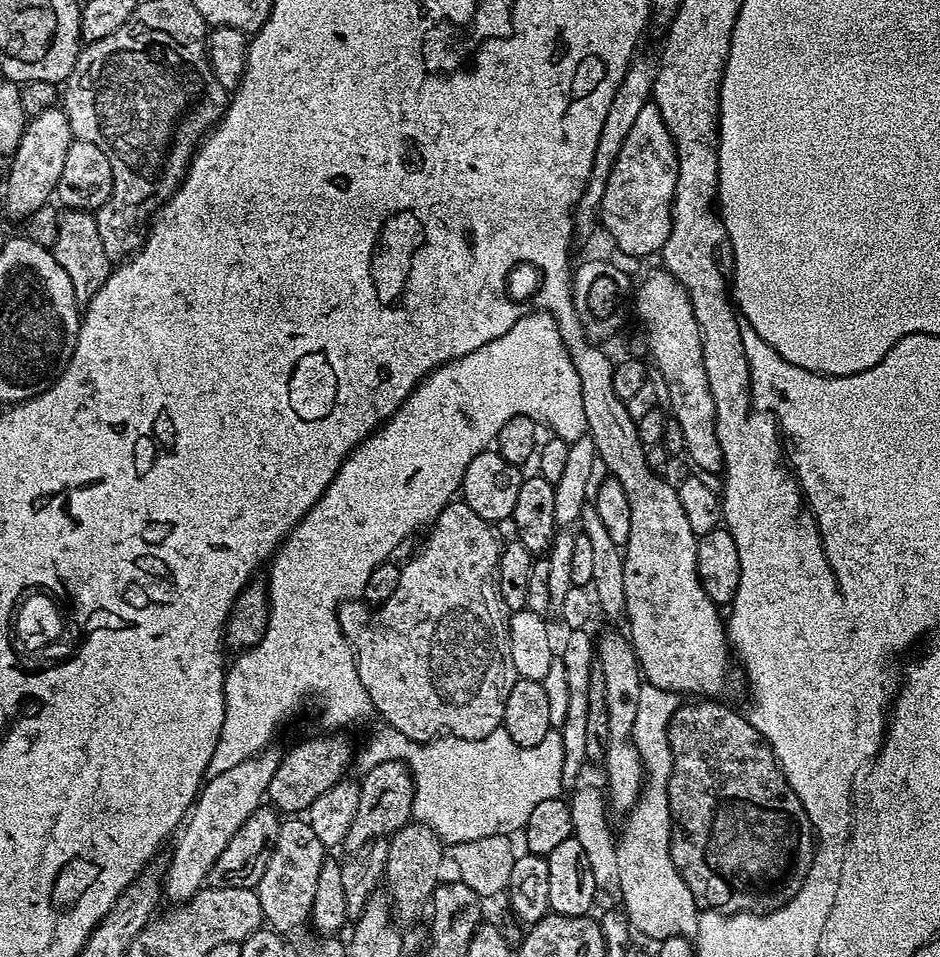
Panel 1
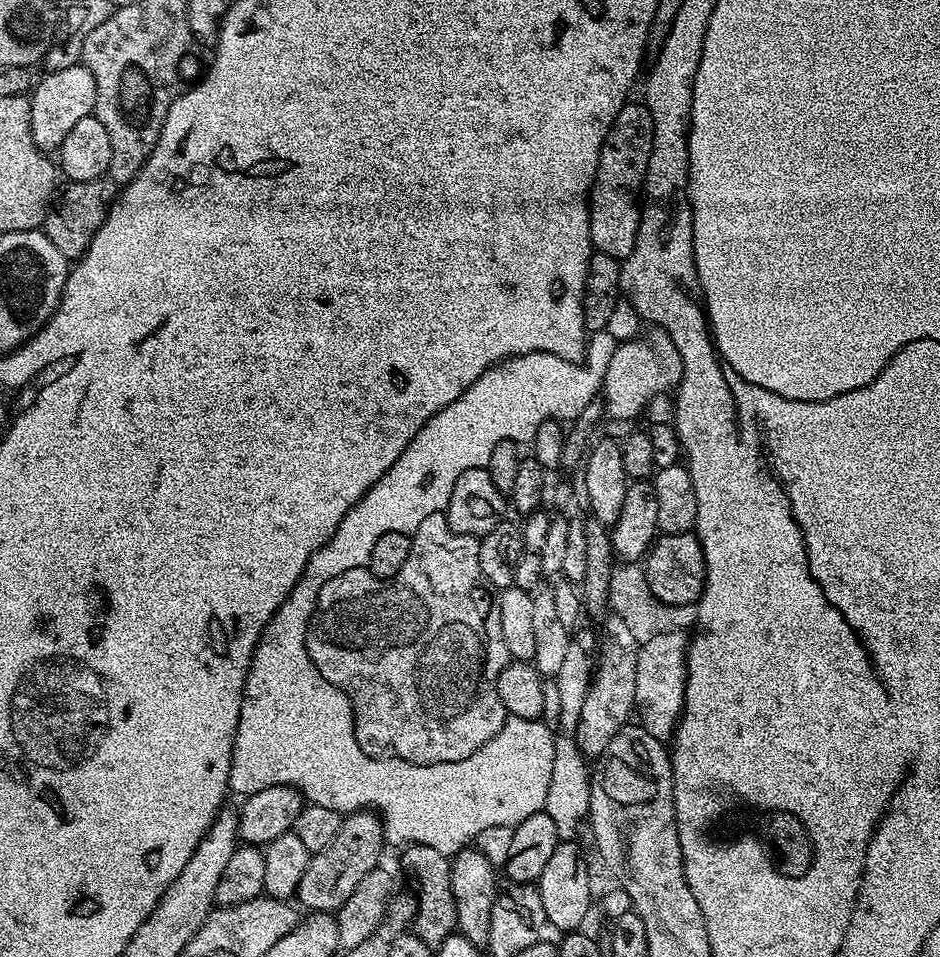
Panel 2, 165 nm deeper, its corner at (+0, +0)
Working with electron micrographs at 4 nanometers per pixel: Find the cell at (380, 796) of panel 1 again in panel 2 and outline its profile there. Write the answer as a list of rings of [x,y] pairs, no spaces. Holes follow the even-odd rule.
[[[361,810],[345,815],[338,826],[338,834],[334,834],[334,842],[330,842],[326,850],[311,853],[311,860],[294,895],[296,900],[300,899],[299,907],[308,908],[304,910],[309,913],[339,912],[346,898],[354,894],[358,882],[381,863],[380,851],[383,848],[386,848],[384,826],[375,811]]]

